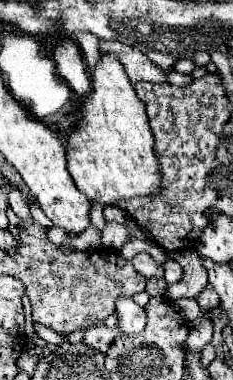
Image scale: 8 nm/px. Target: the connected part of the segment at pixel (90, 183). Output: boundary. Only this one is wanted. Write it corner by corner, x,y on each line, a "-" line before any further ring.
103,55
99,59
95,77
93,77
93,93
87,95
81,103
81,117
75,123
77,129
73,129
67,135
67,169
77,185
77,189
89,199
97,201
103,207
113,207
117,201
133,199
141,195
157,195
161,193
161,165
155,153
153,133
145,115
143,103
137,99
137,93
123,69
123,65
111,57

